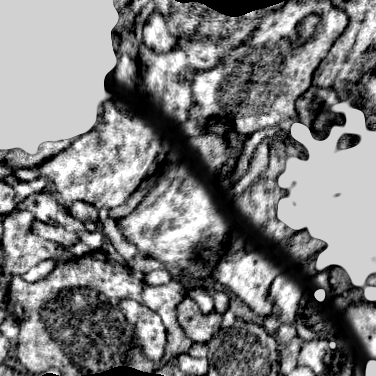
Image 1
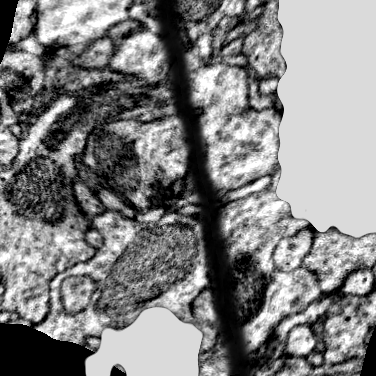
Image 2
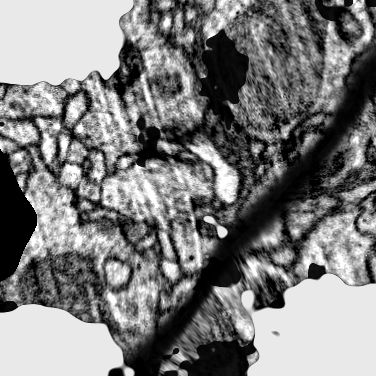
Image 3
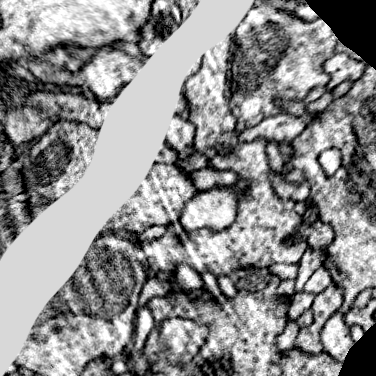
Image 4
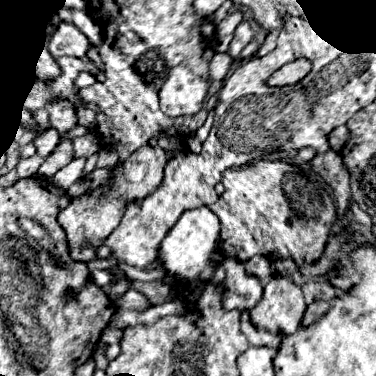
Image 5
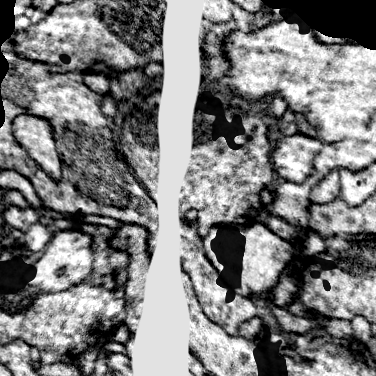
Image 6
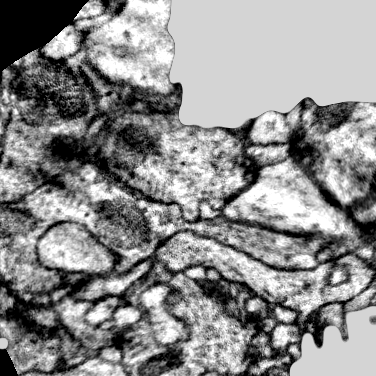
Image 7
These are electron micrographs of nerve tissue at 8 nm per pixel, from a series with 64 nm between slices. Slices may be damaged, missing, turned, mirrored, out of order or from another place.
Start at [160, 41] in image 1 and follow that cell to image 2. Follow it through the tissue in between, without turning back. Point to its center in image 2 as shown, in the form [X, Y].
[151, 271]

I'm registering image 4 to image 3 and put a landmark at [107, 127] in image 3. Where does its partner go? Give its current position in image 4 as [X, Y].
[259, 311]

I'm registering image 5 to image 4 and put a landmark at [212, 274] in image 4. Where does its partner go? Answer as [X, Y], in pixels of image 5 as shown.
[171, 164]

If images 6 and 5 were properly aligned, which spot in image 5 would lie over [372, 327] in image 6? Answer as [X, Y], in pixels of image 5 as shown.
[105, 365]

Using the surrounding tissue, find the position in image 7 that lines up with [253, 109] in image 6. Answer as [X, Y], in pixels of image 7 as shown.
[171, 89]

